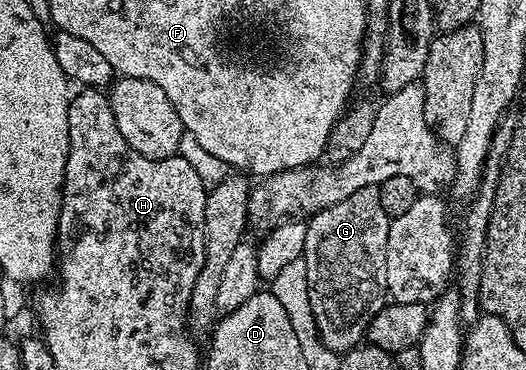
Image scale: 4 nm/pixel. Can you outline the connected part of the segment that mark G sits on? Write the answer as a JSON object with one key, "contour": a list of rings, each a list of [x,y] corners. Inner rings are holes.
{"contour":[[[375,186],[358,188],[354,196],[346,196],[346,200],[338,200],[338,204],[320,210],[307,219],[302,261],[306,268],[308,299],[310,312],[314,314],[316,321],[316,334],[326,348],[337,352],[355,350],[367,335],[368,322],[365,320],[371,320],[386,304],[384,281],[389,221],[389,214],[382,212],[382,200],[378,200],[378,189]]]}

